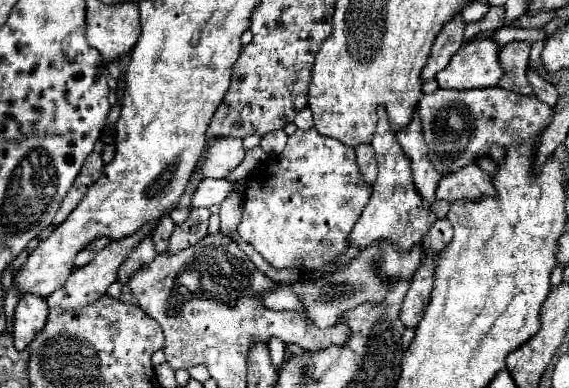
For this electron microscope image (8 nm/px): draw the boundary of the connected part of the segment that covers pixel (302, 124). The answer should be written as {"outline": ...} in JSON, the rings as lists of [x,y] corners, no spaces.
{"outline":[[[306,107],[306,109],[302,109],[296,117],[294,117],[294,125],[298,127],[298,129],[312,129],[314,127],[314,121],[312,121],[312,111]]]}

